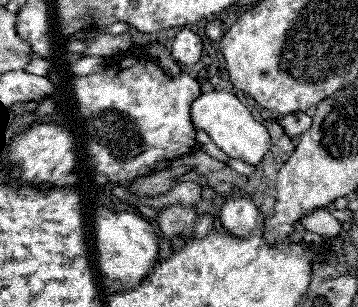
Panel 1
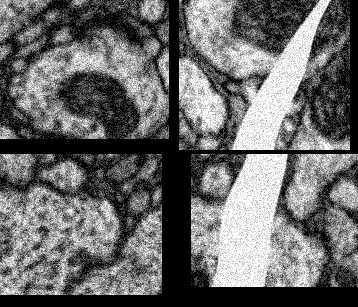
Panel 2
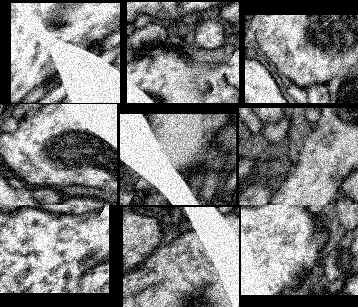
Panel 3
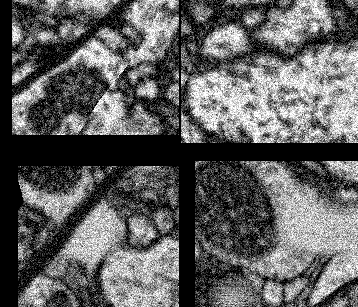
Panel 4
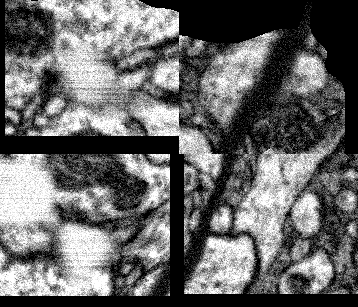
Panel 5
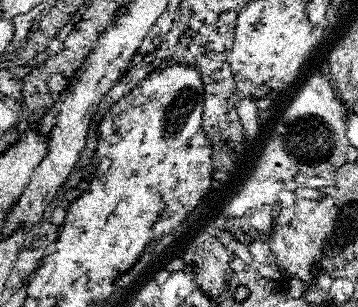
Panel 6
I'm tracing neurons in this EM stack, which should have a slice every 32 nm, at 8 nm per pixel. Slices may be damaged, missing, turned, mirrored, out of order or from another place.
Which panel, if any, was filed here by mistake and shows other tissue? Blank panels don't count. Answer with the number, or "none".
6

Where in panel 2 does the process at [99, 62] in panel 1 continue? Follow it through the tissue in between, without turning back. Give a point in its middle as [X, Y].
[66, 33]

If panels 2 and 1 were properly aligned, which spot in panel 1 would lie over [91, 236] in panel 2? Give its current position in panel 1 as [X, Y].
[113, 258]

